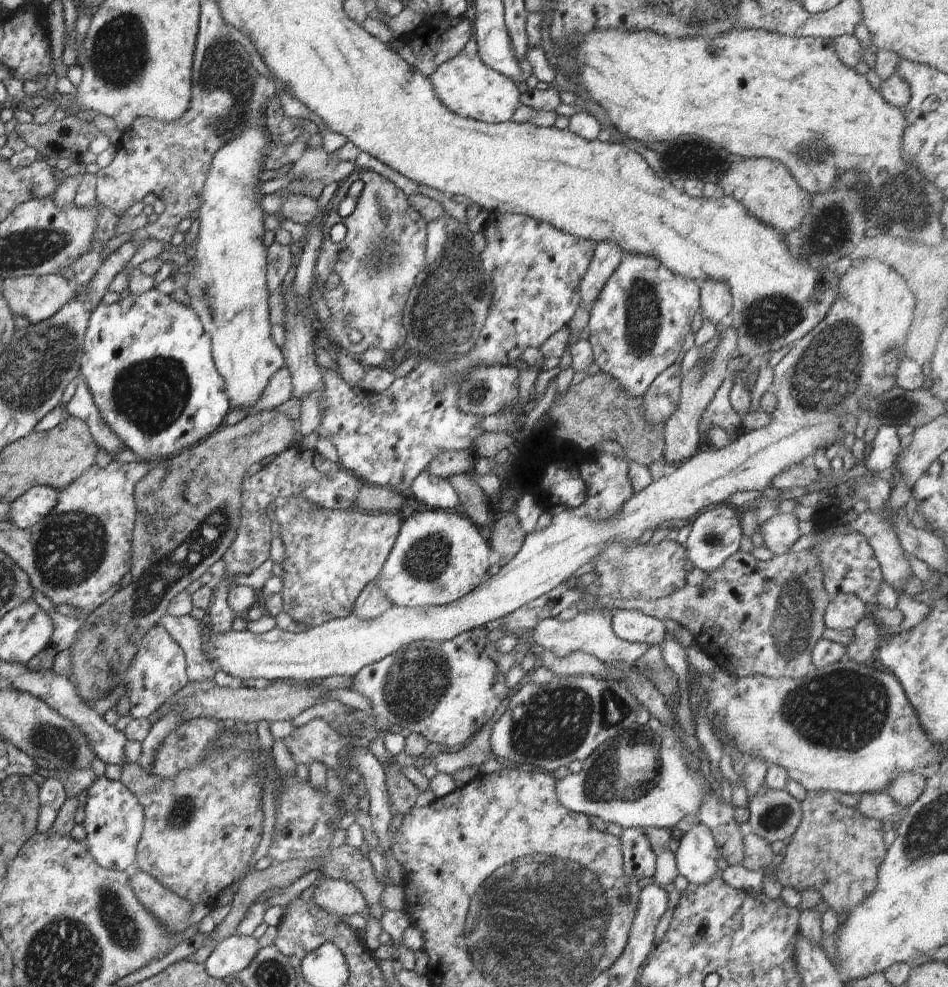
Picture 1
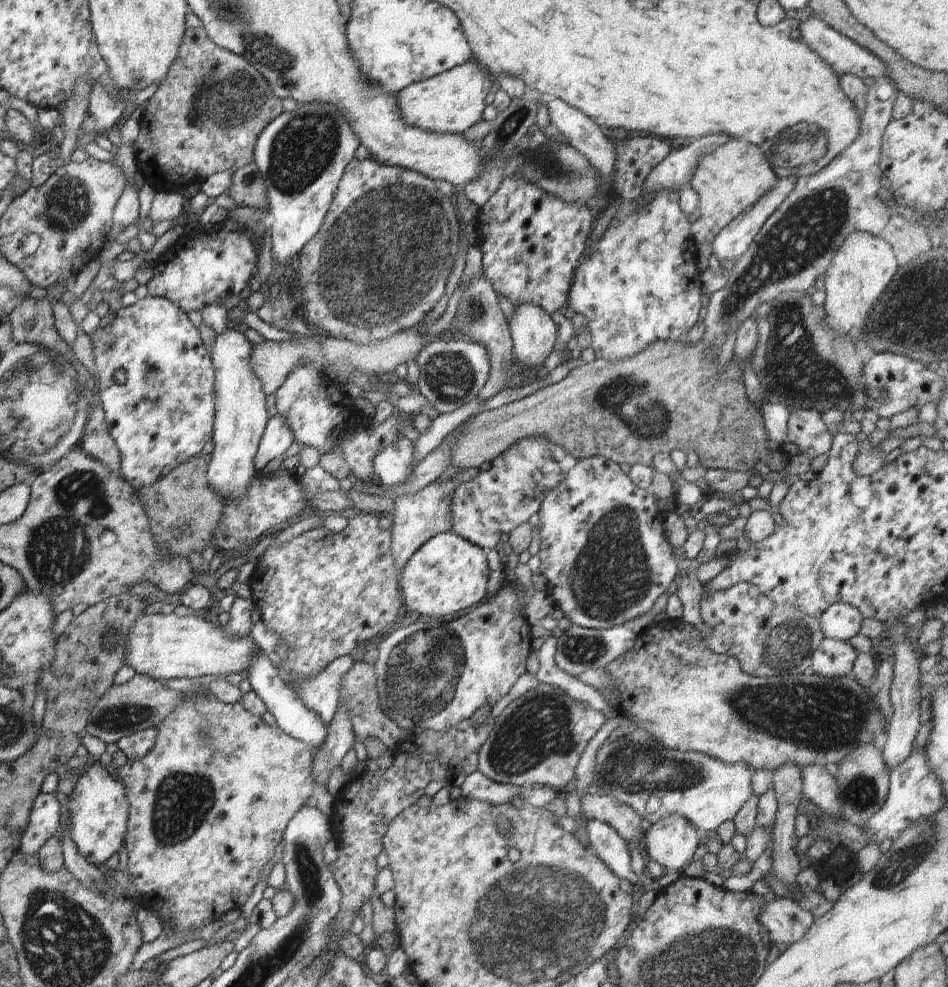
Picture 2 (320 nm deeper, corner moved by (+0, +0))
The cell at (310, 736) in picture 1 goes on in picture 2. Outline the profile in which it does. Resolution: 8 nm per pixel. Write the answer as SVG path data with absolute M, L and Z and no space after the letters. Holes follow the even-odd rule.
M187 691L182 693L185 697L183 701L175 706L175 709L164 718L162 722L156 727L158 736L156 737L154 746L152 750L148 751L148 754L145 754L140 760L129 760L124 764L124 766L117 769L120 779L122 779L121 784L123 785L123 790L129 804L129 814L128 814L128 827L125 835L126 845L125 848L128 854L128 874L129 878L132 881L132 884L136 886L136 890L140 892L139 901L142 906L150 909L156 910L156 914L159 914L159 918L164 918L164 922L161 920L161 924L164 924L162 934L166 934L168 931L192 931L193 928L204 928L206 924L211 923L214 920L218 920L224 912L228 912L228 910L234 910L240 908L248 898L252 892L254 892L254 886L260 882L262 878L262 870L268 866L268 862L274 856L276 846L283 839L284 829L288 826L288 822L290 819L302 808L306 803L314 802L316 807L318 807L323 813L326 813L330 816L332 809L331 803L333 803L333 797L329 794L327 787L321 785L320 783L315 782L315 778L313 777L313 772L310 771L312 766L312 754L310 753L310 746L308 743L296 740L292 738L289 734L286 734L277 724L275 725L267 725L262 720L262 717L256 716L255 714L249 713L240 703L225 703L222 701L218 701L216 697L207 697L206 693L196 693L195 691Z

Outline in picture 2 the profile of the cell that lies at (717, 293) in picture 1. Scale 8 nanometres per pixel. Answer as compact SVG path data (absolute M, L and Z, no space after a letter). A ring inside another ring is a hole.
M795 176L777 177L776 184L748 209L731 220L711 242L718 260L736 260L746 252L764 223L794 190Z

